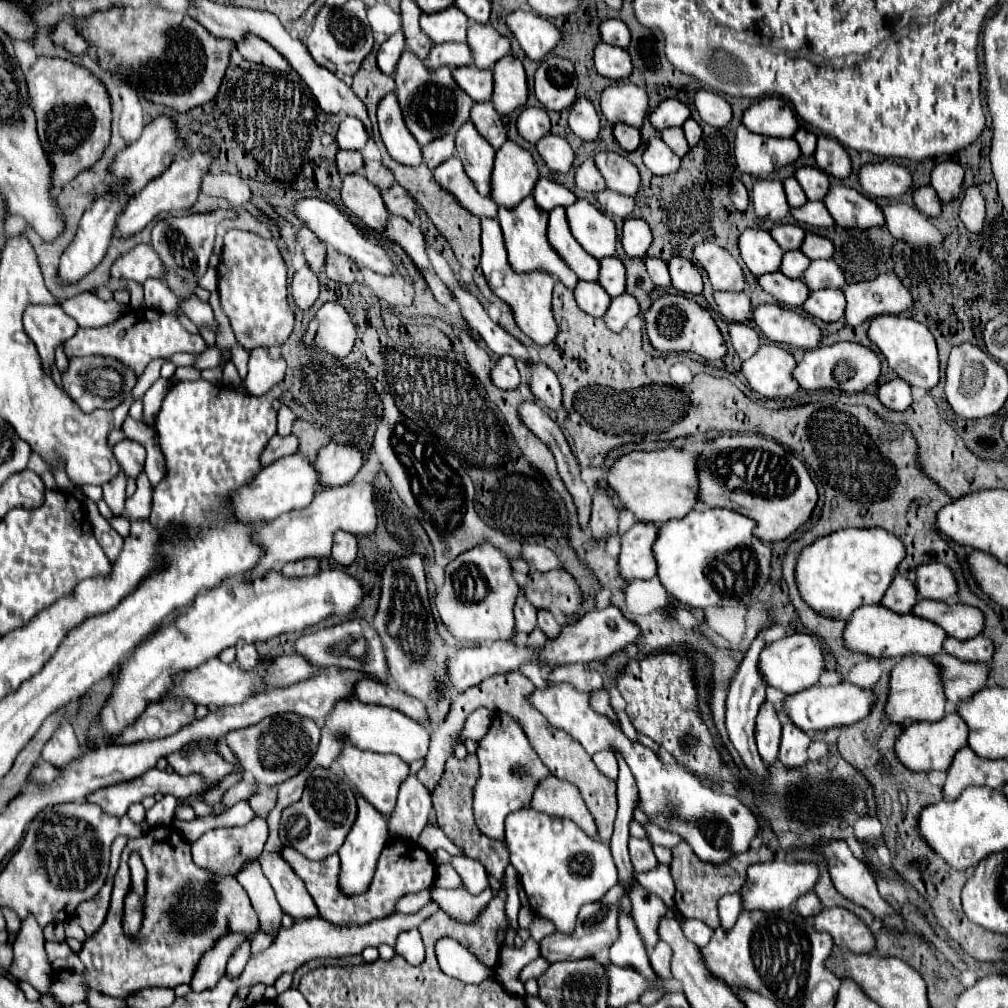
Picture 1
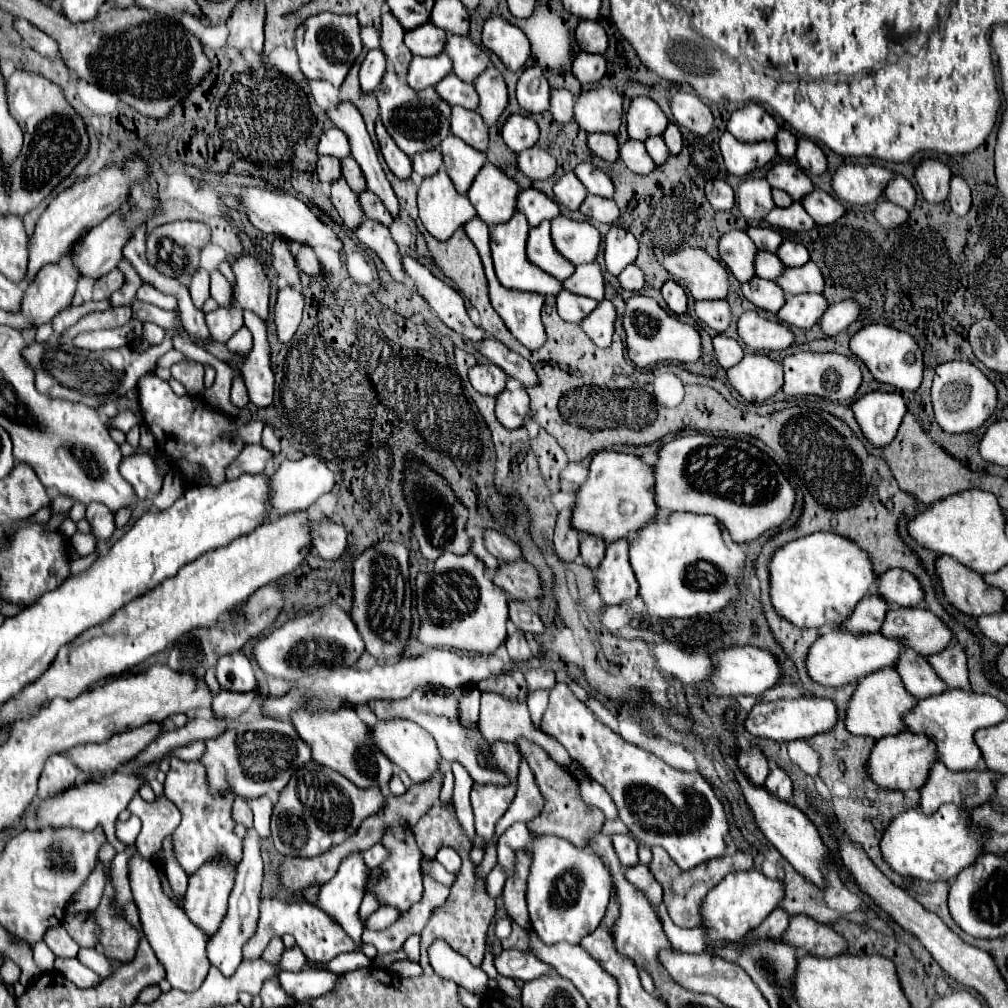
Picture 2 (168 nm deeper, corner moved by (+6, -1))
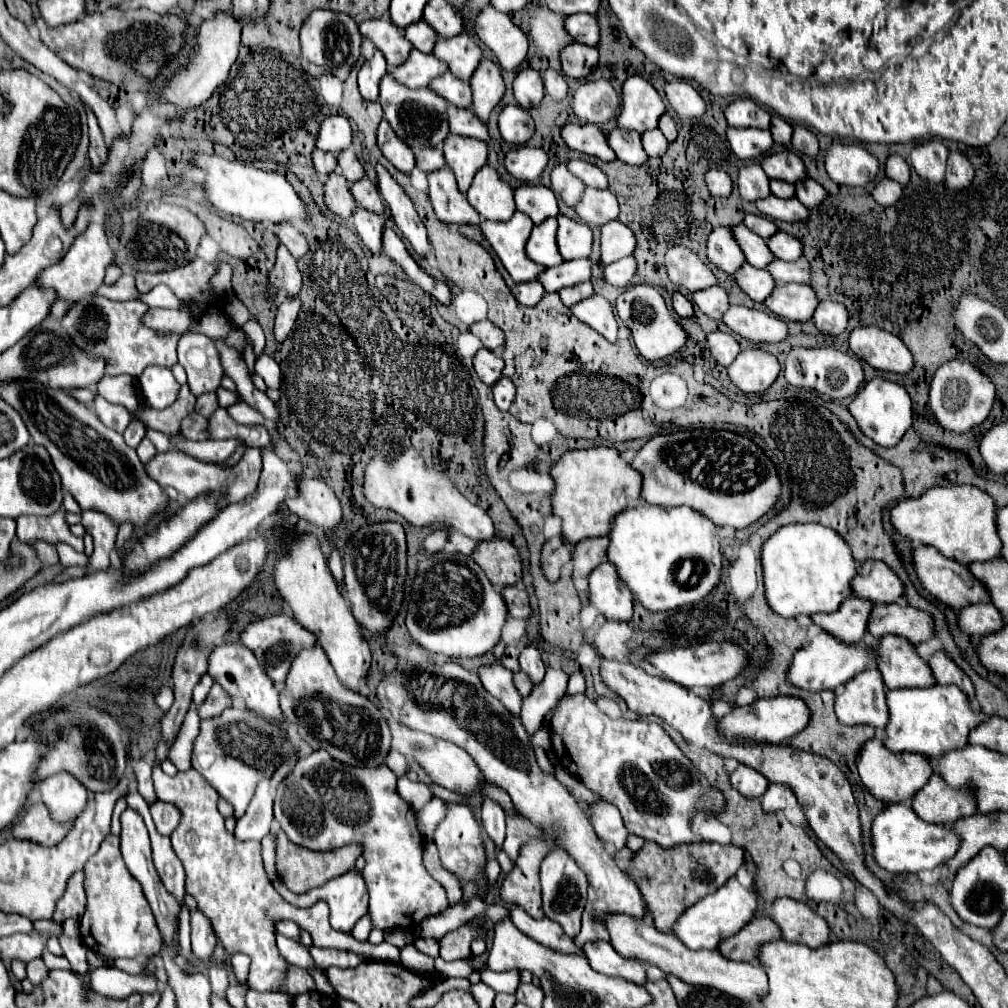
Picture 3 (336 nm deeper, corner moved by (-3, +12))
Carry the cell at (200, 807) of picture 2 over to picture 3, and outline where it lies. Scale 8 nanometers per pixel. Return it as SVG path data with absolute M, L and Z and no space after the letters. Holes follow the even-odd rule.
M163 771L155 773L155 793L161 801L173 801L183 817L177 829L171 833L173 851L181 859L187 881L185 891L191 893L199 909L211 919L213 929L225 947L227 953L245 953L251 957L249 967L249 987L255 991L279 991L279 979L287 969L287 961L279 955L275 945L275 925L279 921L291 919L301 929L309 929L313 937L313 945L317 947L333 947L333 949L351 949L367 959L377 961L395 961L399 963L399 949L391 943L373 945L369 941L355 941L351 933L339 933L329 925L329 907L323 899L307 909L293 907L287 903L271 885L263 859L261 859L261 843L257 841L239 841L233 833L225 829L225 819L217 811L219 793L195 771L179 771L177 775L169 777Z

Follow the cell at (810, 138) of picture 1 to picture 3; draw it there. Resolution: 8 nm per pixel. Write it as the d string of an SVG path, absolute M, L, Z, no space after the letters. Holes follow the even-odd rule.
M775 115L775 117L771 119L771 129L769 129L769 131L771 131L775 143L779 143L779 145L789 145L789 143L791 143L793 127L791 127L783 117Z

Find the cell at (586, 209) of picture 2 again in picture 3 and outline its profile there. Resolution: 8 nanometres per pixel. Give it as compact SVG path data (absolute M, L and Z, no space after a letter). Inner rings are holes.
M587 187L579 205L575 207L577 215L587 225L605 225L619 217L619 201L609 189L591 189Z

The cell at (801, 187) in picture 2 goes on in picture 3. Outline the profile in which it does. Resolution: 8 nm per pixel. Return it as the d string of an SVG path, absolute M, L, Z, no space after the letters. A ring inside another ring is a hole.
M793 151L773 153L763 159L761 167L771 179L781 179L787 183L797 183L807 177L807 169L803 165L803 159Z

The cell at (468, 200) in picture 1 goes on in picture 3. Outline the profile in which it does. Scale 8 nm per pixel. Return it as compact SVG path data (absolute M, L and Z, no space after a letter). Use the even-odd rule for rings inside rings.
M447 167L437 169L429 175L429 199L435 209L435 215L443 223L477 225L481 219L479 213L471 209L471 203L467 201L467 197L455 185L455 175Z

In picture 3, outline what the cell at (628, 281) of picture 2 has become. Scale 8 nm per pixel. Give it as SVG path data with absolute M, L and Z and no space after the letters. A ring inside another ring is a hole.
M623 257L611 265L605 267L605 281L615 287L629 287L633 275L635 275L635 257Z

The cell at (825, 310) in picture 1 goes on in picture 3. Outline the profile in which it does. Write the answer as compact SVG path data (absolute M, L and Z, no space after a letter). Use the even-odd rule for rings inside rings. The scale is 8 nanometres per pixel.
M787 283L777 285L775 291L767 297L765 305L787 321L809 321L819 305L817 293L811 289L811 285L799 285L799 283Z

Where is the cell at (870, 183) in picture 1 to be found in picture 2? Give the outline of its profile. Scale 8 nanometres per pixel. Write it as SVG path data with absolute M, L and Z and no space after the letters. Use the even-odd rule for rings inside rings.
M840 164L832 174L832 190L838 200L850 204L870 204L880 200L886 184L894 178L894 172L882 166Z

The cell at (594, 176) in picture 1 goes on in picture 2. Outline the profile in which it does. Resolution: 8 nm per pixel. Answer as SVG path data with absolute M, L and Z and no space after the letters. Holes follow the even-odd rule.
M568 172L568 174L564 174L564 176L554 184L554 196L556 196L556 200L558 200L562 206L566 206L568 210L574 212L574 210L578 210L580 204L584 202L586 190L582 190L582 186L580 186L580 182L574 178L574 174Z

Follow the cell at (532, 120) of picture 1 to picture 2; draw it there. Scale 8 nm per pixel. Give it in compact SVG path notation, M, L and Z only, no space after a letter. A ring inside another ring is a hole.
M512 114L506 118L502 128L502 138L512 152L522 152L538 142L538 124L530 116Z

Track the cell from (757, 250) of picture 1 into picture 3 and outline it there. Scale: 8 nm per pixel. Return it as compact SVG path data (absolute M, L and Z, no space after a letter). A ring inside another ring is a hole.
M717 227L707 239L707 259L715 267L735 273L745 263L743 251L739 249L739 243L735 237L731 237L731 227Z

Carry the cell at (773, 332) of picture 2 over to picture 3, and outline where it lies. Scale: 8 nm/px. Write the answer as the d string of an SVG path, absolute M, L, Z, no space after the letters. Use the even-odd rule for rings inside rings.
M731 307L723 315L723 321L751 343L779 343L787 337L787 323L781 317L757 309Z

